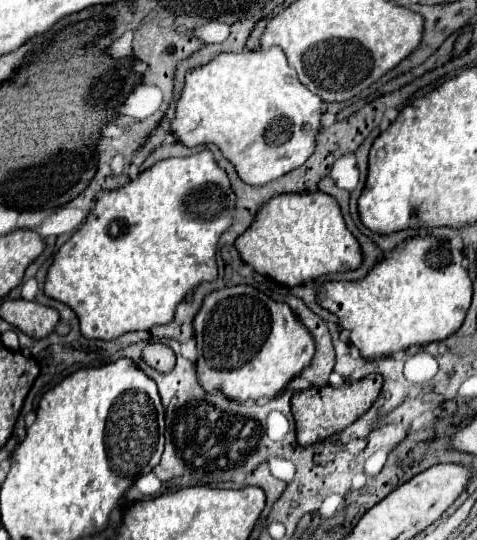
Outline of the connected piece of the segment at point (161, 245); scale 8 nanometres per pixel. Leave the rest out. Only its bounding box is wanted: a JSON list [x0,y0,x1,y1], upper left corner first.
[45,150,235,340]

